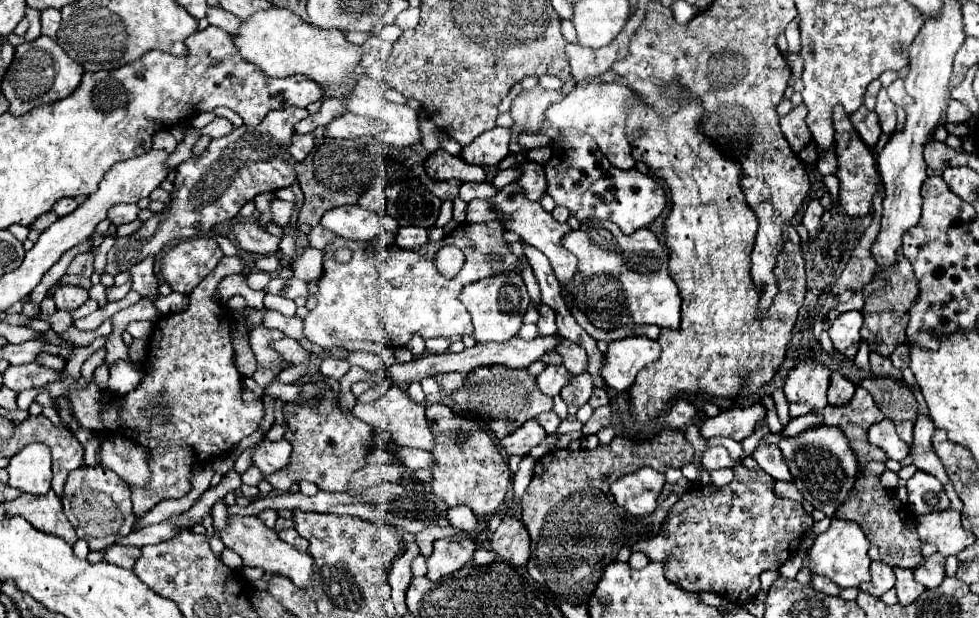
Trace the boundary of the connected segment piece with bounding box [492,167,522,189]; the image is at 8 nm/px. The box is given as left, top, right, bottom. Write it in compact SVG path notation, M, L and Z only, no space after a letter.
M510 167L510 169L504 169L504 171L500 171L500 173L494 177L492 185L494 185L494 187L498 187L498 189L502 189L504 185L514 183L514 181L516 181L520 175L522 175L520 167Z

